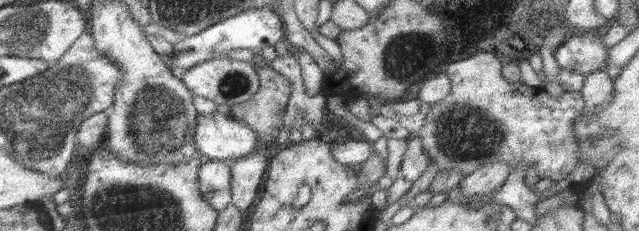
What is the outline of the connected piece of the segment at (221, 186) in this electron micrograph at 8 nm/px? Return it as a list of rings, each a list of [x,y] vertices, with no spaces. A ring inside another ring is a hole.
[[[211,160],[202,165],[200,189],[204,200],[221,212],[232,205],[232,167],[222,160]]]

